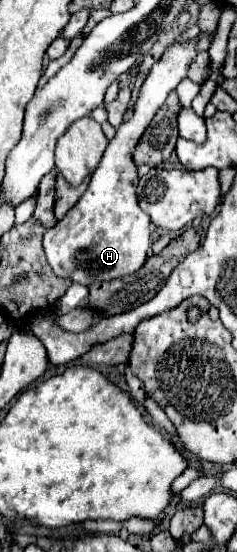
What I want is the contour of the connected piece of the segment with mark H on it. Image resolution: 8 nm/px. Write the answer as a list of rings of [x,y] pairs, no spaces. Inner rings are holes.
[[[199,33],[193,39],[173,43],[161,59],[151,67],[145,83],[139,89],[139,97],[129,111],[129,117],[117,129],[117,135],[109,141],[107,151],[91,175],[89,187],[67,215],[53,225],[45,237],[43,247],[47,261],[55,275],[71,279],[81,285],[91,285],[93,281],[111,281],[135,273],[147,259],[147,249],[151,243],[149,223],[151,217],[139,207],[137,201],[137,165],[133,161],[133,151],[141,143],[145,129],[151,119],[165,103],[167,95],[177,89],[177,85],[187,77],[187,71],[201,51],[209,51],[215,41],[215,33]]]

